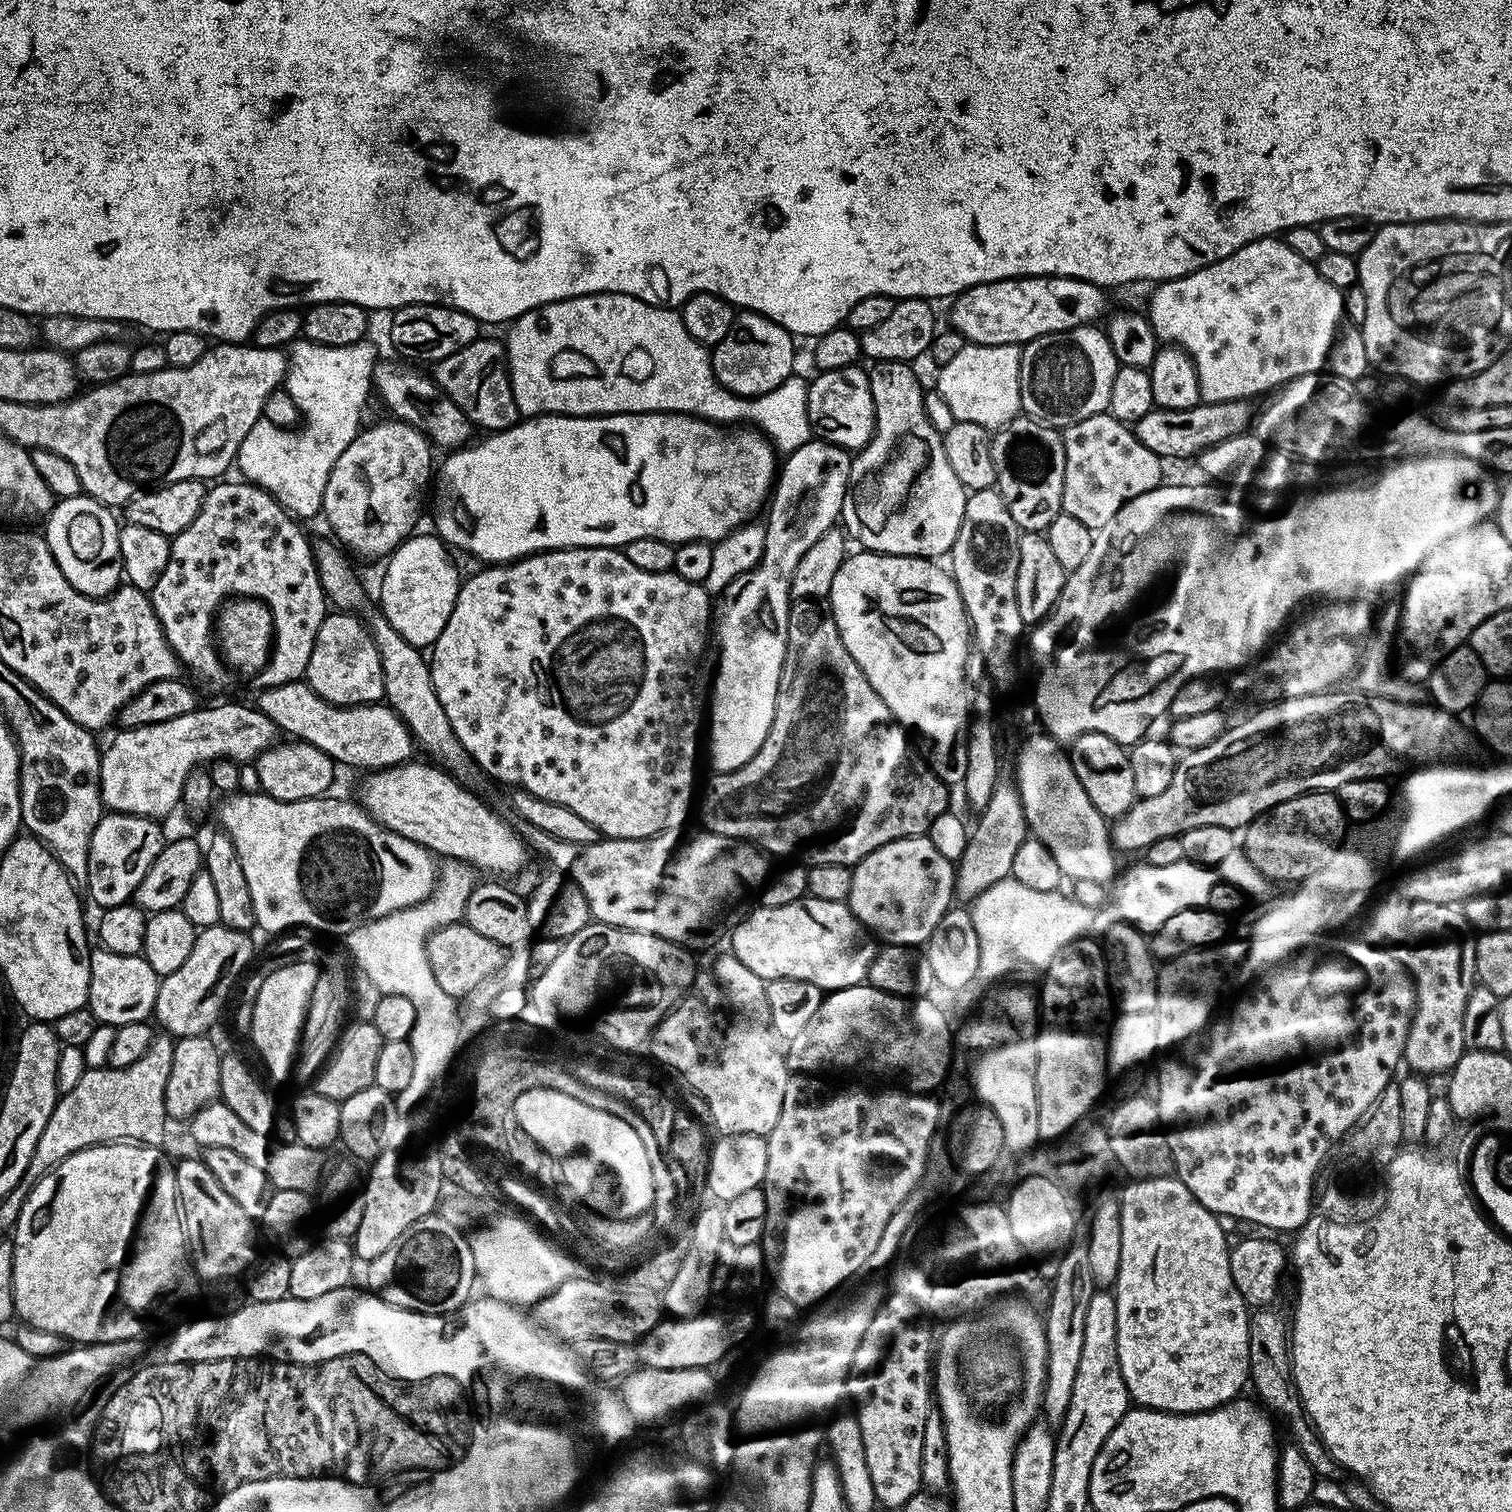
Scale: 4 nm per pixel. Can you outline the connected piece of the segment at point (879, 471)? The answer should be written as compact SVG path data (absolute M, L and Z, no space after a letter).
M878 360L867 369L870 394L874 398L876 429L870 442L852 456L850 478L840 511L842 528L851 539L856 539L861 549L884 552L887 556L947 557L962 522L968 492L958 482L950 462L946 462L941 433L928 420L924 412L925 389L916 381L911 363L902 360Z

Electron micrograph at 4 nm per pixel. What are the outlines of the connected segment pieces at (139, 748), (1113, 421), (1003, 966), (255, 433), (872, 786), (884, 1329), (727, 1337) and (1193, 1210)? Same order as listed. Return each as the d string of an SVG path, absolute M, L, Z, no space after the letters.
M216 704L213 708L197 707L196 711L190 714L182 714L178 718L170 718L170 722L158 722L157 724L147 724L146 726L138 726L137 728L125 728L117 731L117 736L105 747L100 754L100 802L108 812L121 812L122 814L134 814L135 816L150 816L153 818L161 818L160 816L168 816L181 803L184 794L184 783L190 773L200 766L207 765L213 760L234 760L237 762L252 762L256 757L262 755L266 749L272 747L278 740L278 729L274 722L270 722L270 718L266 718L266 714L262 714L259 708L244 704Z
M1099 412L1090 418L1082 418L1063 429L1064 473L1062 474L1061 513L1078 518L1082 526L1095 530L1106 526L1114 514L1126 502L1138 498L1138 494L1159 488L1161 457L1156 456L1142 442L1135 431L1123 424L1112 413Z
M1237 850L1226 858L1218 867L1203 868L1200 864L1191 864L1189 860L1174 862L1174 866L1150 866L1143 862L1137 862L1133 868L1128 868L1117 875L1111 885L1112 897L1105 904L1097 908L1091 908L1088 904L1079 904L1076 898L1066 897L1058 891L1047 892L1030 890L1025 886L1024 881L1017 881L1011 876L1006 877L986 890L978 894L976 899L971 901L970 911L974 922L974 931L978 934L978 972L976 980L979 983L995 985L997 982L1004 982L1007 976L1036 976L1039 977L1054 962L1054 954L1062 950L1075 940L1087 940L1089 938L1103 937L1104 932L1114 923L1132 924L1143 934L1155 934L1159 932L1162 922L1166 918L1178 914L1178 910L1187 908L1202 908L1207 905L1210 898L1210 886L1218 881L1225 880L1231 884L1237 884L1246 894L1252 892L1267 893L1270 888L1269 880L1248 861L1243 851Z
M297 338L292 341L290 347L287 349L286 355L288 358L288 375L284 377L283 387L286 389L288 397L294 402L297 413L302 417L302 424L304 420L304 429L301 432L297 430L285 430L277 426L274 422L261 418L258 422L254 422L254 426L250 426L250 434L246 434L246 438L242 438L242 446L238 446L238 454L236 455L235 467L240 468L240 472L245 481L249 484L255 484L257 488L264 488L277 502L284 507L287 512L291 512L297 521L305 522L311 516L319 517L324 507L324 495L326 494L326 482L330 470L334 466L334 462L338 462L338 458L342 454L342 450L346 450L346 446L350 446L350 442L354 442L354 438L362 430L362 423L360 424L360 415L364 412L364 403L368 400L368 392L373 391L374 385L372 382L372 375L378 363L378 355L376 356L376 348L371 344L371 339L365 338L354 342L350 346L326 346L325 344L315 344L303 338Z
M797 599L788 609L788 645L784 655L782 674L778 682L778 694L774 702L774 718L770 722L770 730L766 734L766 742L742 766L733 772L718 772L709 775L708 785L701 787L698 792L698 812L700 808L700 820L707 831L728 836L732 840L743 840L751 842L761 852L772 856L797 856L797 861L813 864L846 864L856 865L866 854L878 850L878 846L886 846L886 842L894 842L902 838L925 835L931 829L932 823L939 816L945 815L948 809L948 787L944 781L939 780L932 769L928 767L923 759L915 760L912 757L912 748L908 745L909 733L901 728L893 720L886 702L878 698L874 686L866 682L858 662L850 658L850 650L842 642L838 634L838 626L834 622L831 611L821 606L815 599Z
M892 1298L881 1304L874 1322L870 1322L870 1330L866 1330L866 1338L862 1338L862 1346L858 1346L854 1375L850 1380L850 1396L856 1399L854 1414L860 1422L864 1447L868 1450L870 1478L874 1482L876 1499L883 1507L885 1504L896 1510L903 1509L904 1504L917 1496L924 1482L924 1436L928 1432L928 1415L932 1406L934 1410L934 1332L932 1336L923 1318L911 1300Z
M705 1310L698 1316L664 1318L645 1336L636 1341L637 1361L654 1370L682 1370L683 1368L711 1369L731 1348L743 1345L752 1332L758 1316L752 1312L711 1312Z
M1175 1175L1128 1183L1132 1184L1118 1197L1122 1262L1114 1295L1118 1306L1118 1366L1129 1397L1139 1407L1154 1411L1214 1411L1239 1397L1250 1380L1250 1308L1232 1277L1230 1243L1220 1225L1221 1217L1206 1210Z

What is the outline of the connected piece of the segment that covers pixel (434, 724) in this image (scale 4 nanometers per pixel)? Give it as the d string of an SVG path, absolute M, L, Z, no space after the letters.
M327 539L312 544L312 557L327 603L336 610L362 614L362 619L374 638L378 658L382 662L384 700L388 707L393 708L404 719L404 725L410 730L419 751L421 748L422 751L429 752L433 756L429 757L438 762L445 772L451 772L461 782L468 782L472 775L477 775L476 761L462 746L462 742L458 742L458 734L454 734L450 718L446 718L446 710L442 710L442 702L438 702L438 694L432 681L432 669L425 653L406 642L406 638L402 638L402 634L398 634L398 630L390 626L379 607L368 608L368 592L364 589L363 582L348 566L349 557L345 549L335 539Z

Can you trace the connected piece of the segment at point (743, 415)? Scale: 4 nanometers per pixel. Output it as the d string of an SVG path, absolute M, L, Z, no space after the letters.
M595 292L585 296L575 296L569 300L555 300L553 304L543 304L541 308L530 310L522 314L517 320L511 321L507 329L506 351L508 354L508 377L514 390L514 402L518 406L521 417L534 416L599 416L601 414L615 414L617 412L685 412L688 416L697 416L700 420L711 420L721 426L751 426L758 432L763 432L772 443L777 453L787 454L798 450L807 440L813 439L814 433L808 417L808 385L799 374L786 377L774 390L761 396L739 396L726 390L716 380L712 369L712 358L709 349L700 344L686 330L679 311L671 308L659 308L653 304L642 302L633 296L618 294L617 292Z

